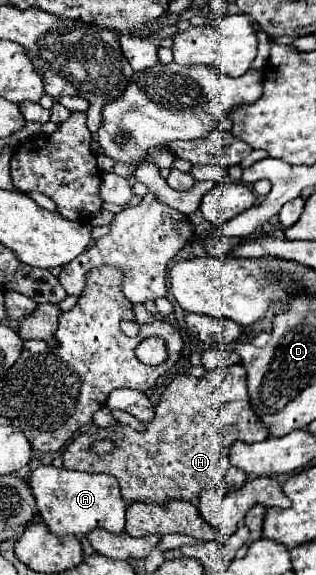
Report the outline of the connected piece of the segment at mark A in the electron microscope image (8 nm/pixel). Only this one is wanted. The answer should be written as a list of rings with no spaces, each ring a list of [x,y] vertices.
[[[40,465],[30,475],[30,489],[44,525],[56,537],[84,536],[98,527],[110,533],[124,531],[126,507],[118,481],[114,481],[112,475],[108,477],[106,474],[78,473],[70,469],[58,469],[54,465]]]

